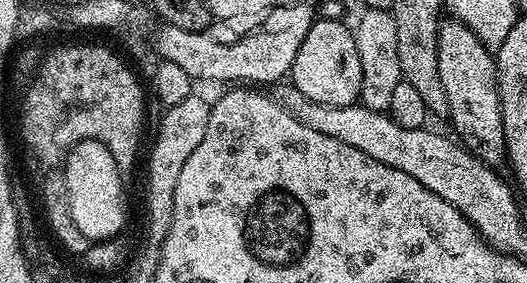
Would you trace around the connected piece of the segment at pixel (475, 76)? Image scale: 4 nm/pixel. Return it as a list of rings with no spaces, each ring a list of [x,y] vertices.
[[[452,16],[446,17],[439,28],[439,80],[443,80],[447,92],[447,122],[453,125],[456,141],[486,164],[504,163],[507,155],[497,91],[497,63],[471,28]]]

